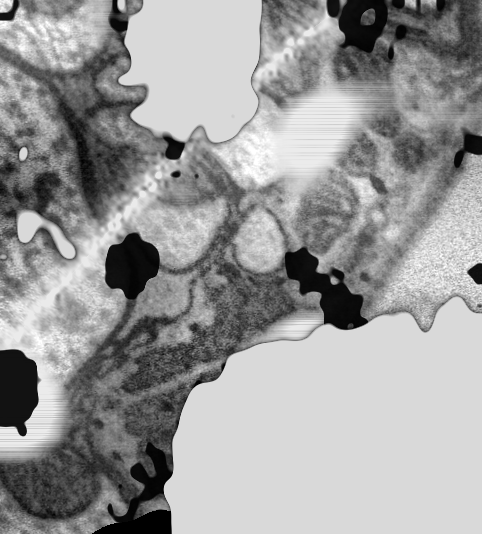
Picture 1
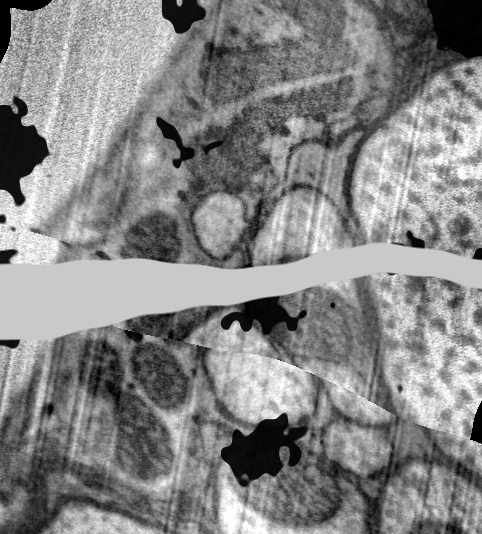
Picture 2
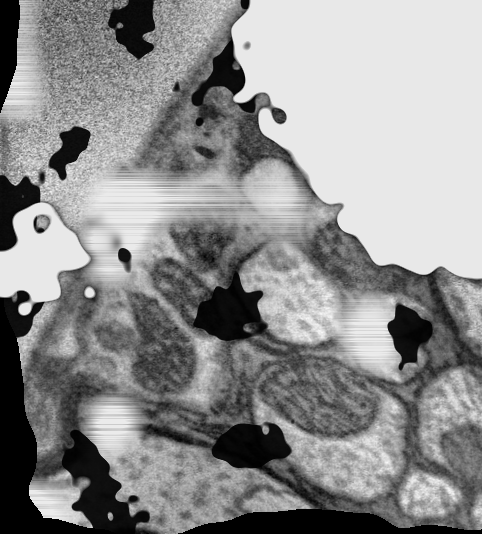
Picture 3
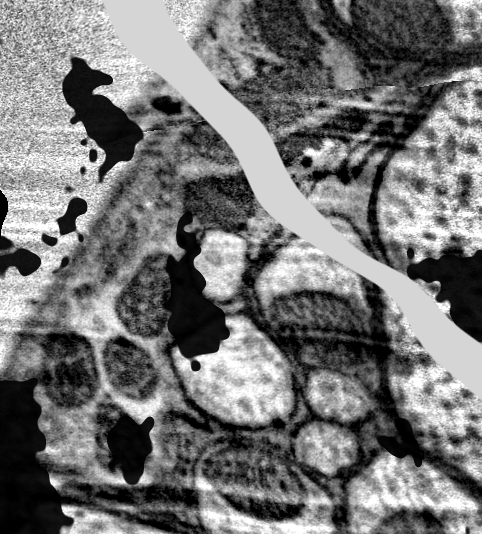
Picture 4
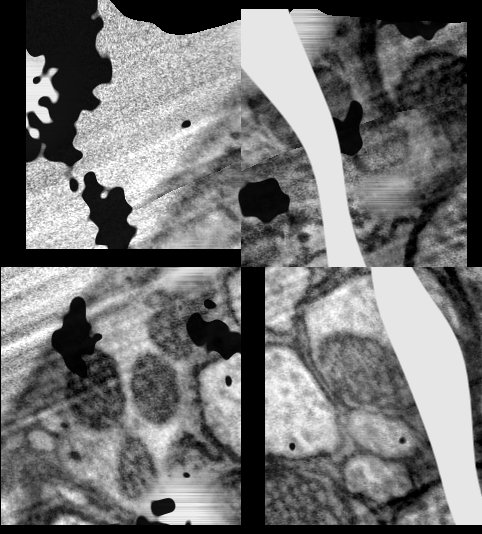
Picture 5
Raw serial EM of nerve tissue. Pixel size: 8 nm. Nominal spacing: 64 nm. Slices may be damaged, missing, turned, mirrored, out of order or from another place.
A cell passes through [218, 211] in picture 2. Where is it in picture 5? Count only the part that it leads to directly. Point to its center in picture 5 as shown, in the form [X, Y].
[284, 281]

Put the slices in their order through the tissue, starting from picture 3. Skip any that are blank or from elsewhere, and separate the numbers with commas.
3, 1, 2, 4, 5

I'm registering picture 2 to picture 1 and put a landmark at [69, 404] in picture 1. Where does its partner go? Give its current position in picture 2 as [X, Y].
[411, 73]

